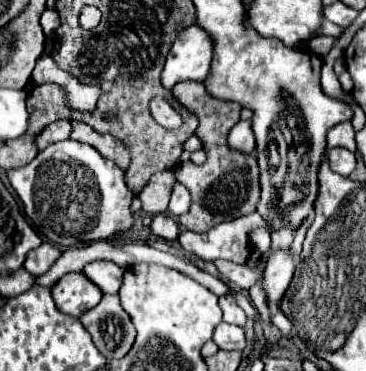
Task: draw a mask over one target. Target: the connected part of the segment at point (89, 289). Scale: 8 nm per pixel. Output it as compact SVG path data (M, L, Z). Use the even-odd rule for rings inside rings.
M68 273L54 287L52 297L56 307L72 317L80 317L88 309L96 307L102 299L102 291L84 273Z

